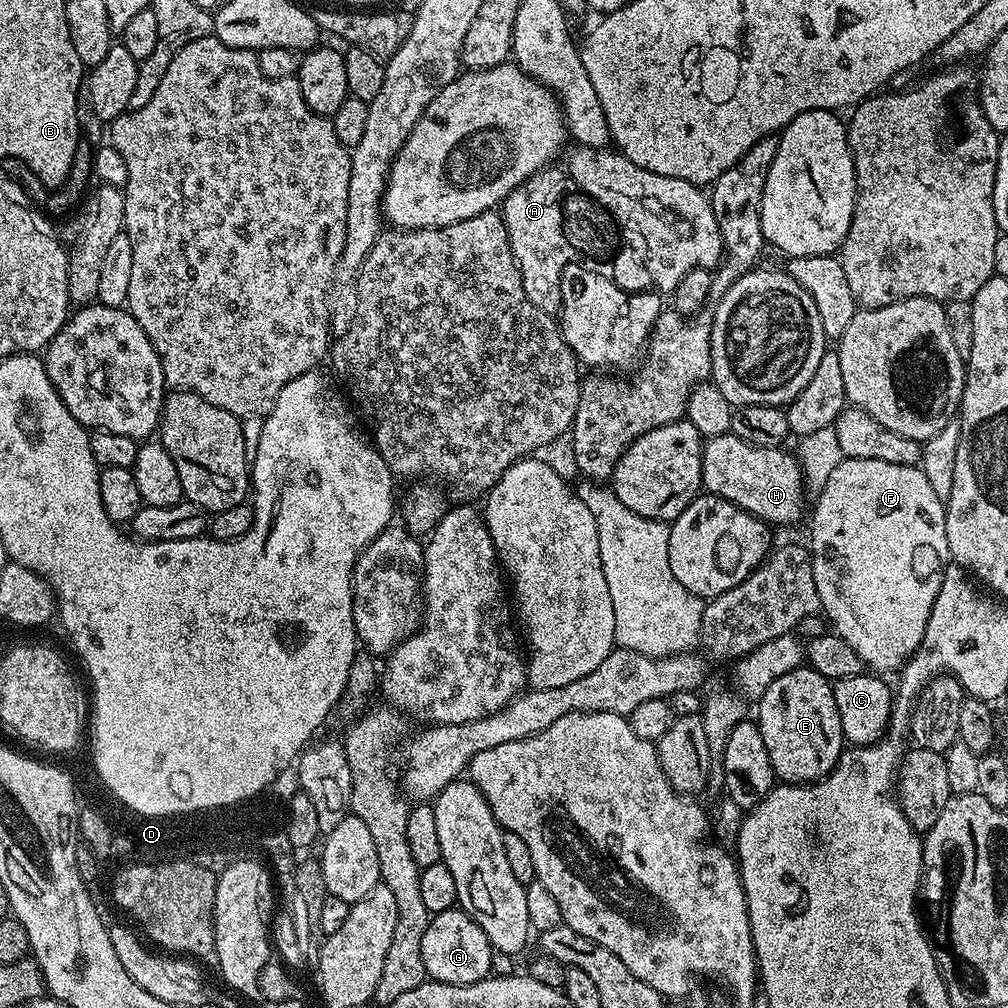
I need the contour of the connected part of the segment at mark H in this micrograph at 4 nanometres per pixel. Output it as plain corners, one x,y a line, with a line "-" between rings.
734,435
709,436
704,442
704,453
702,462
702,488
705,493
713,496
721,496
730,502
734,502
742,510
746,510
752,516
757,516
769,526
775,524
796,524
800,515
805,515
804,496
804,475
800,469
800,462
791,451
783,452
783,447
763,448
754,446
742,438

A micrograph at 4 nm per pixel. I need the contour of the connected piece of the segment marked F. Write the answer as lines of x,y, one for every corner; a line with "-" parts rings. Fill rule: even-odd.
845,458
841,464
834,466
834,471
830,473
830,478
826,478
826,486
822,486
822,490
815,497
816,505
811,505
810,516
812,512
812,544
810,543
810,555
812,558
812,569
814,570
814,586
818,586
818,598
823,615
828,615
832,619
835,635
841,636
846,642
846,646
851,646
854,652
862,658
865,669
871,670
876,674
888,674
884,672
895,673
904,667
904,663
916,653
916,647
922,642
922,634
926,630
926,622
930,618
930,610
934,610
934,598
938,598
938,590
942,586
942,578
944,570
950,563
948,555
948,543
946,542
946,518
944,517
945,501
938,498
938,494
934,494
934,490
930,486
930,482
926,482
926,474
922,474
919,467
911,468
910,466
894,466
894,462
878,462
877,460
863,460
862,458
854,458
853,460

